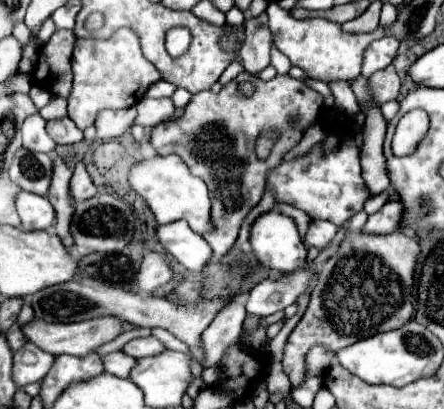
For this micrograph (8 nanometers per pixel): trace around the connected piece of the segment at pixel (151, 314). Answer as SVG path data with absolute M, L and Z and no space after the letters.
M74 277L66 283L52 285L48 289L40 289L32 295L32 309L38 319L44 321L60 321L60 323L74 323L84 319L94 319L102 315L116 315L122 321L128 321L136 327L162 327L170 331L174 337L184 341L194 357L202 363L202 351L200 351L200 333L212 323L212 319L230 305L228 299L200 299L192 305L178 305L174 301L168 301L164 297L142 297L138 293L124 291L122 287L110 287L102 281L90 279L90 277Z

